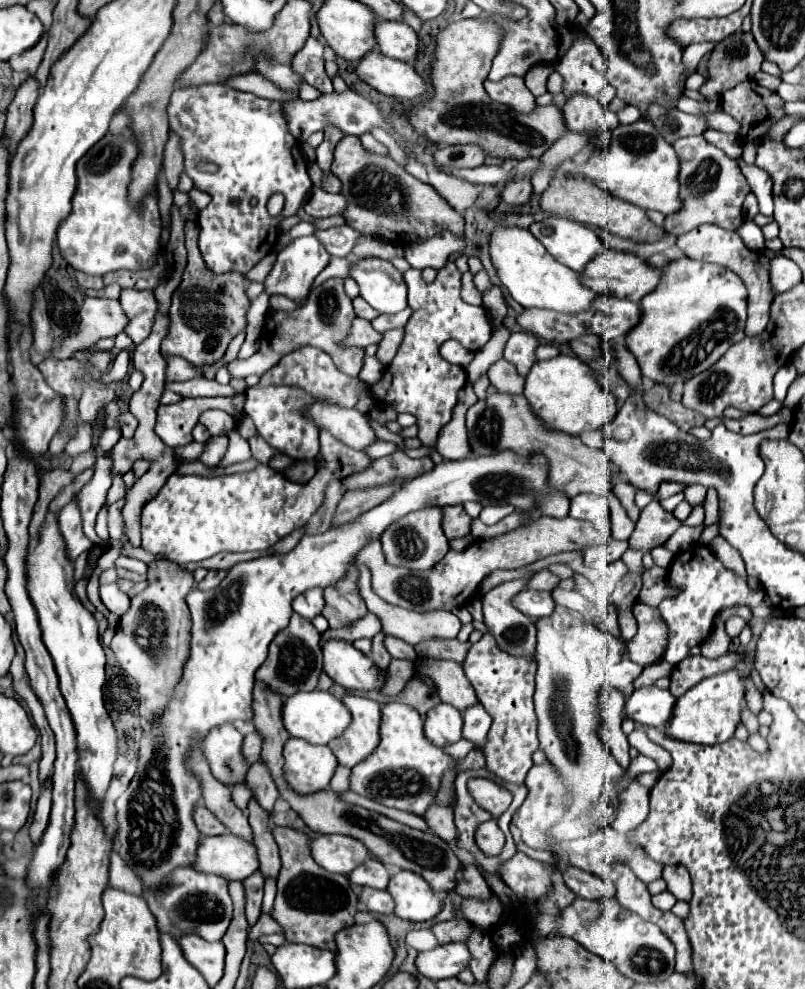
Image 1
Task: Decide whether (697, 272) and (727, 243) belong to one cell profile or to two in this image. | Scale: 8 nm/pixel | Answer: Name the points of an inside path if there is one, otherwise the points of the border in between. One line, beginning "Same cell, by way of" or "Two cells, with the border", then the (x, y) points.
Two cells, with the border (680, 255), (696, 261), (726, 267), (726, 269), (733, 271), (744, 281), (744, 285), (746, 285), (748, 290), (746, 336)

